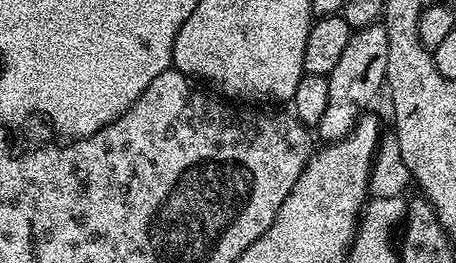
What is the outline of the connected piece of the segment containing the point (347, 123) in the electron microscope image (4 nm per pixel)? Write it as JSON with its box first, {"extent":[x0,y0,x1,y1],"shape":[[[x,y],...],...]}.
{"extent":[318,22,390,141],"shape":[[[383,22],[369,23],[366,27],[357,27],[352,32],[346,49],[338,65],[328,75],[330,85],[330,105],[322,113],[318,132],[324,141],[341,139],[351,132],[358,120],[365,114],[368,102],[375,97],[386,83],[386,61],[390,57],[390,41]]]}

